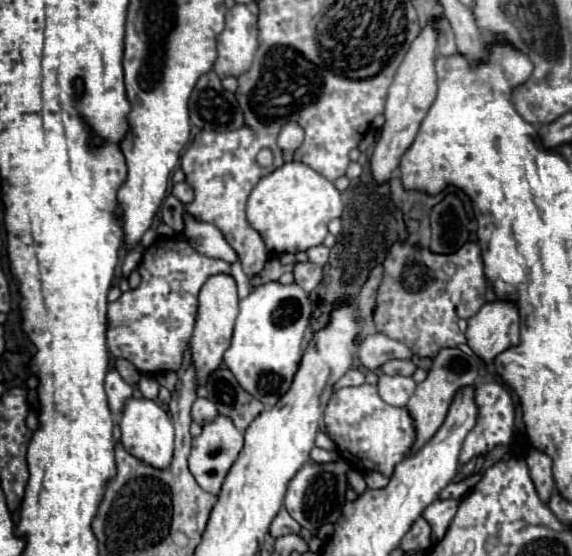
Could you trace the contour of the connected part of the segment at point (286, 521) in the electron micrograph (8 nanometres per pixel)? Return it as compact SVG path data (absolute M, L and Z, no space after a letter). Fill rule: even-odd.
M280 508L280 512L270 524L270 534L274 538L284 536L284 534L300 534L300 524L286 512L286 508Z

